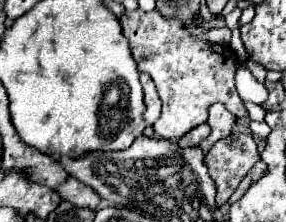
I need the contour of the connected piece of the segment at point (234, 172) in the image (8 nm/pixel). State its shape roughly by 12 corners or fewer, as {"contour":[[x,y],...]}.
{"contour":[[251,134],[215,142],[203,164],[217,188],[217,206],[259,160]]}

